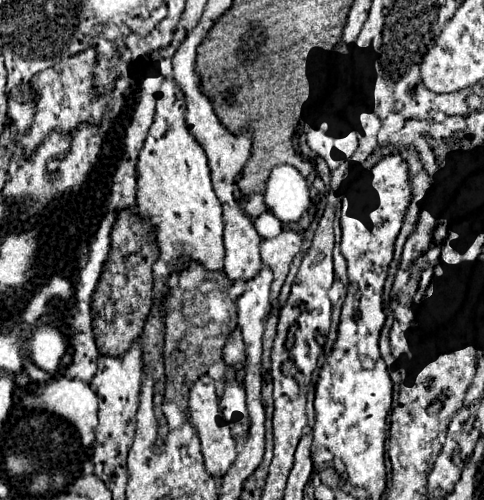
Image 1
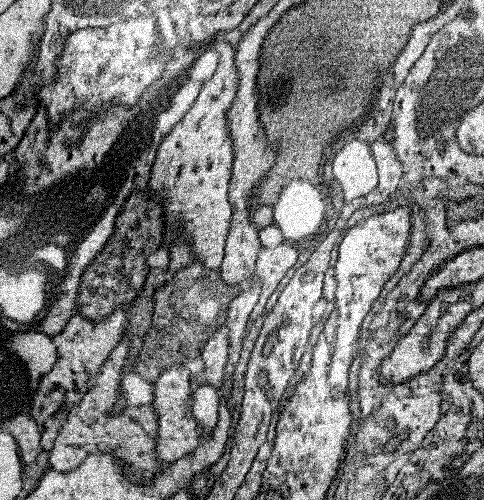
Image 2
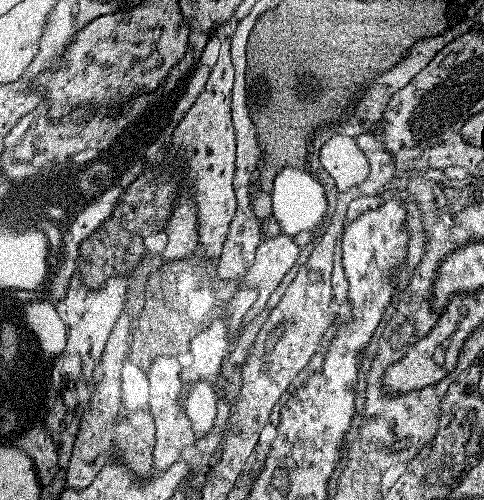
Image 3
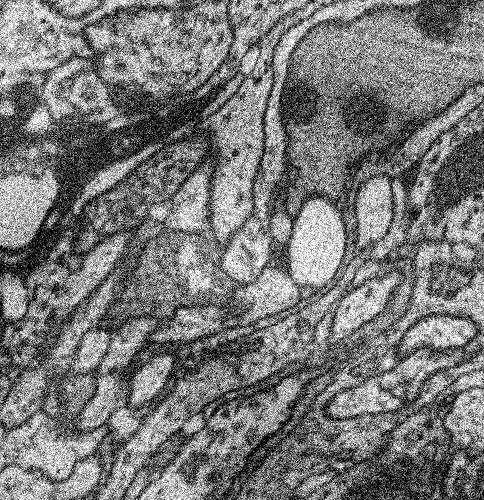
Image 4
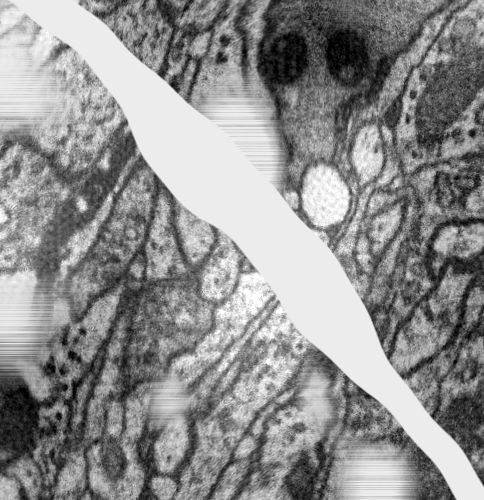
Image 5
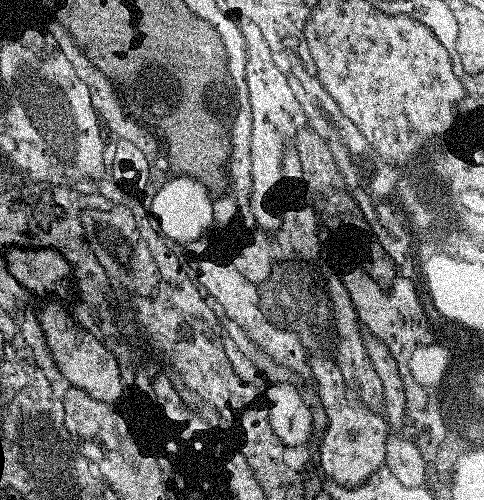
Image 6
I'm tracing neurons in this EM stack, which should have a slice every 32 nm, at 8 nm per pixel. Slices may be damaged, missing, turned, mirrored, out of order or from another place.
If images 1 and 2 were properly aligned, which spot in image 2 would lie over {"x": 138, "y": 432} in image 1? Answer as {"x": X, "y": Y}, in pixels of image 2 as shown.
{"x": 91, "y": 392}

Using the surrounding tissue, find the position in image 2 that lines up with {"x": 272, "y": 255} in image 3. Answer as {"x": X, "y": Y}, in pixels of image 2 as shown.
{"x": 271, "y": 260}

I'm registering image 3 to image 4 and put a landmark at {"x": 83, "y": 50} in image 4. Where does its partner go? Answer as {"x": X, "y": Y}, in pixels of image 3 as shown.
{"x": 27, "y": 104}

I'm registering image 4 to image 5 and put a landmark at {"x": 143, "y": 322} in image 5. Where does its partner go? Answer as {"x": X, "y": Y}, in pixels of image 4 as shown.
{"x": 152, "y": 264}

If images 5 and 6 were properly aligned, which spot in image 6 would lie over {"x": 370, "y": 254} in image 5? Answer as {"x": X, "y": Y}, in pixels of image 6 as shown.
{"x": 138, "y": 276}

